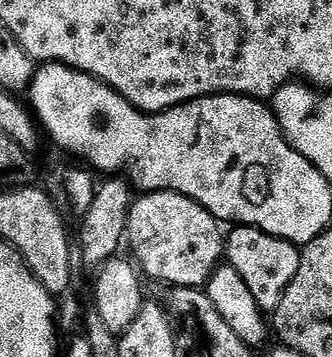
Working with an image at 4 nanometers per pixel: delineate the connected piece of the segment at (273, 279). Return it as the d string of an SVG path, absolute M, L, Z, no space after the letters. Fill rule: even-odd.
M235 225L232 230L232 233L228 232L225 237L226 264L231 265L233 271L237 271L237 275L241 275L241 279L245 279L245 284L248 285L249 292L253 294L253 299L257 299L257 307L261 307L264 314L274 314L276 307L281 303L281 299L289 287L289 283L293 283L293 275L297 275L300 246L280 237L269 235L265 231L253 228L251 225Z

